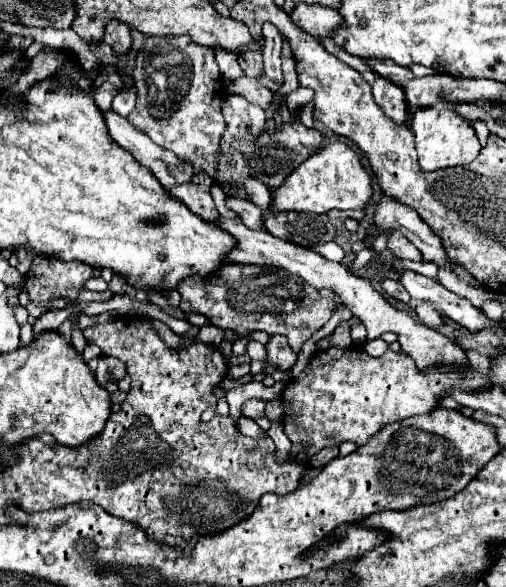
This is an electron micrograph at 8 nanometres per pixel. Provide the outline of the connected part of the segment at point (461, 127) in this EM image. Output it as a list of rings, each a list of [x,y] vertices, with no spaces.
[[[425,107],[415,111],[411,129],[415,133],[415,147],[417,147],[419,165],[423,171],[437,171],[443,167],[471,163],[481,151],[475,129],[459,113],[445,107]]]

